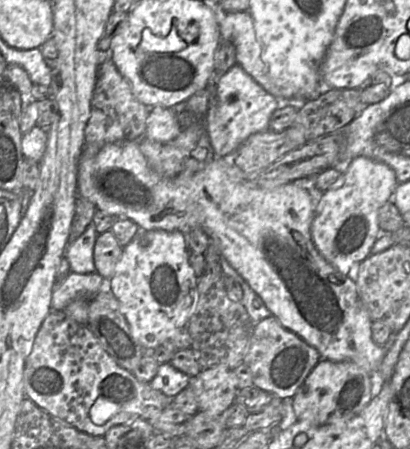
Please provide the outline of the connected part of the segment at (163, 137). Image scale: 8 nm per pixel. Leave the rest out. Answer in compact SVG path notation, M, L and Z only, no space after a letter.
M151 107L146 122L144 137L157 141L168 142L176 138L182 131L178 120L170 108Z

